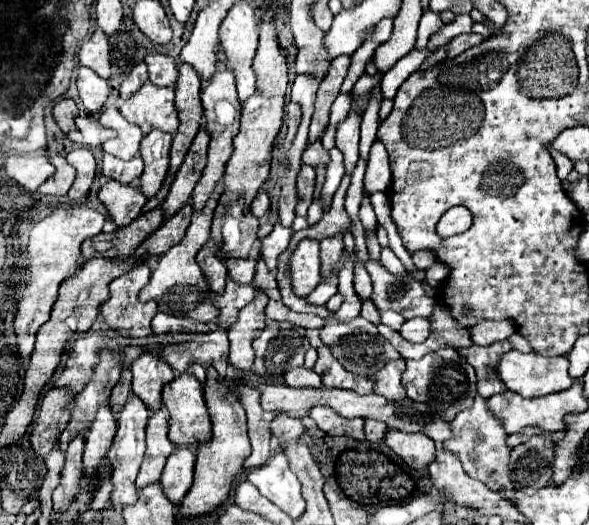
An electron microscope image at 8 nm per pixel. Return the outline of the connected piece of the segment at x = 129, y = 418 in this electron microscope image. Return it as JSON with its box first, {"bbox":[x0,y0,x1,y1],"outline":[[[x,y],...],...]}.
{"bbox":[108,394,150,506],"outline":[[[130,394],[128,402],[124,404],[124,408],[118,412],[116,418],[118,418],[118,432],[116,432],[116,438],[108,452],[110,464],[114,468],[114,474],[112,474],[114,492],[112,492],[110,500],[114,506],[124,506],[124,504],[134,504],[138,500],[134,480],[136,480],[136,474],[138,474],[142,458],[144,458],[144,428],[150,418],[150,410],[146,408],[146,404],[142,404],[142,400],[138,400],[138,396]]]}

